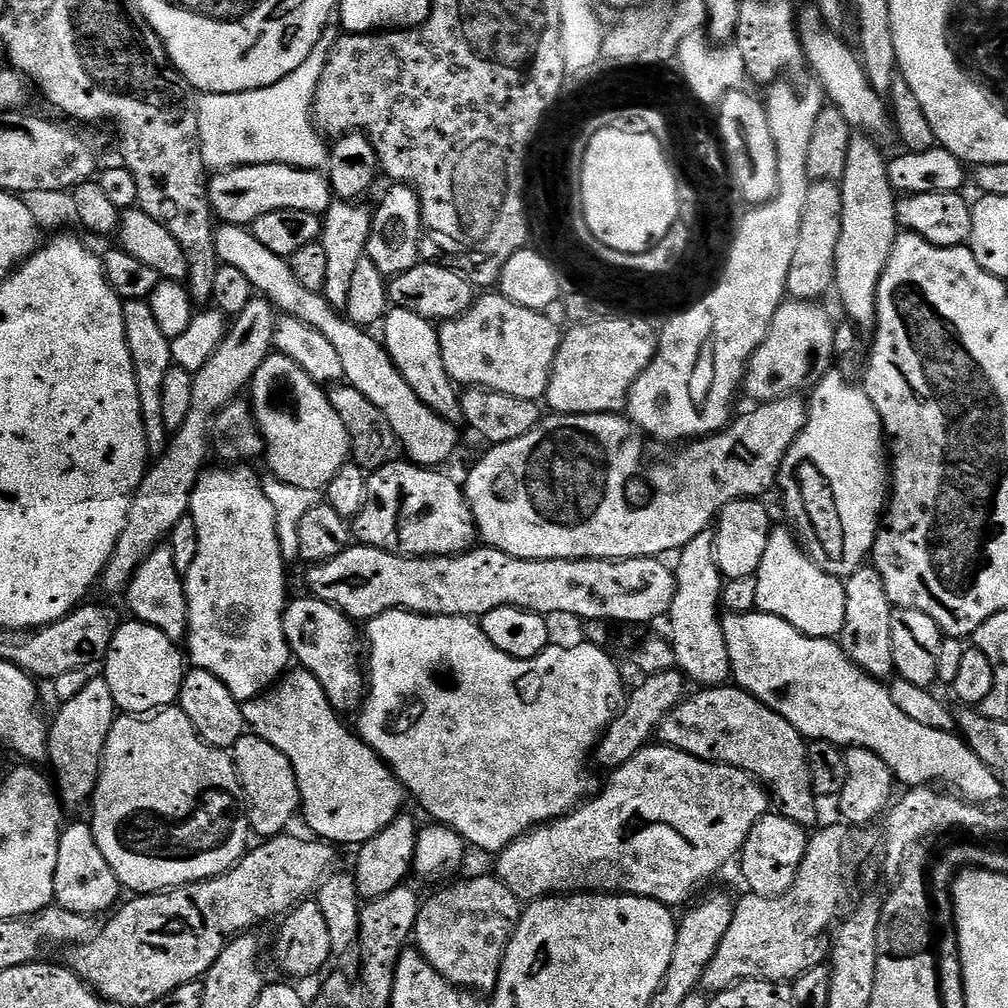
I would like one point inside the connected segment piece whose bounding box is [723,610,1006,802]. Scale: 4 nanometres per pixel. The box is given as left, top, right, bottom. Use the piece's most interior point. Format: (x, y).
(813, 683)

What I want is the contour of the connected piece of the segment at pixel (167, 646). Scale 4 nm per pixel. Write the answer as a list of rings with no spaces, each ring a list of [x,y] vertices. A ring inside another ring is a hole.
[[[135,618],[121,623],[120,629],[114,634],[112,645],[108,647],[108,655],[103,657],[104,672],[102,678],[110,682],[110,694],[114,694],[114,702],[121,713],[143,717],[145,714],[155,714],[165,708],[171,708],[179,701],[182,682],[186,671],[186,656],[178,649],[177,641],[166,638],[162,630],[149,624],[143,624]]]

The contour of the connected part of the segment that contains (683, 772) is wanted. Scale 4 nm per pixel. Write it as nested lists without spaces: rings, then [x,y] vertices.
[[[659,742],[642,749],[634,758],[630,758],[621,768],[611,773],[608,785],[597,791],[595,795],[584,801],[579,808],[572,809],[567,816],[561,816],[558,820],[552,820],[549,824],[541,824],[520,836],[515,842],[505,848],[503,852],[495,857],[495,875],[508,887],[511,892],[522,902],[543,900],[545,896],[557,894],[623,894],[625,896],[641,896],[656,900],[659,904],[677,906],[683,900],[693,899],[692,891],[699,886],[703,880],[708,880],[727,860],[735,861],[739,857],[740,850],[748,841],[750,830],[763,816],[769,815],[770,796],[763,784],[754,777],[743,772],[741,768],[731,768],[729,764],[718,764],[715,760],[703,760],[697,756],[686,754],[677,748],[670,748]]]

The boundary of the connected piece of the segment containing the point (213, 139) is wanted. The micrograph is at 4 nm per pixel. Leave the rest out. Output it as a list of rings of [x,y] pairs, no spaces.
[[[335,27],[325,28],[314,50],[310,50],[310,58],[274,86],[234,94],[209,92],[201,95],[198,100],[198,126],[205,169],[241,168],[247,164],[285,164],[295,168],[323,169],[328,163],[330,148],[313,121],[312,99],[322,78],[322,70],[326,70],[328,51],[335,46],[337,39]]]

